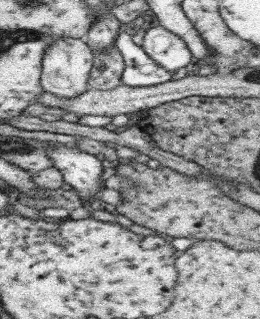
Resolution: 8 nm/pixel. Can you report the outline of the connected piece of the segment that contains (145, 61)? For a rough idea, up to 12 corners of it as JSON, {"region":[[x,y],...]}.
{"region":[[128,33],[114,46],[123,60],[124,88],[144,88],[174,78]]}

